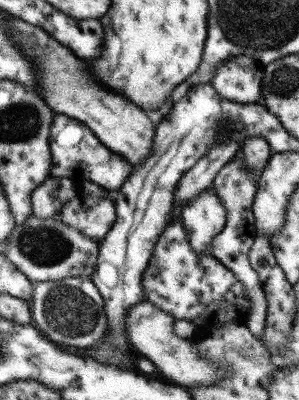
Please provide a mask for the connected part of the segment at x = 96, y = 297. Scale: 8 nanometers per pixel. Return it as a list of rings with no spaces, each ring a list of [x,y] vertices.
[[[88,276],[69,277],[34,283],[34,295],[30,300],[32,325],[49,340],[62,345],[70,345],[68,351],[80,351],[99,345],[106,333],[104,300]]]

